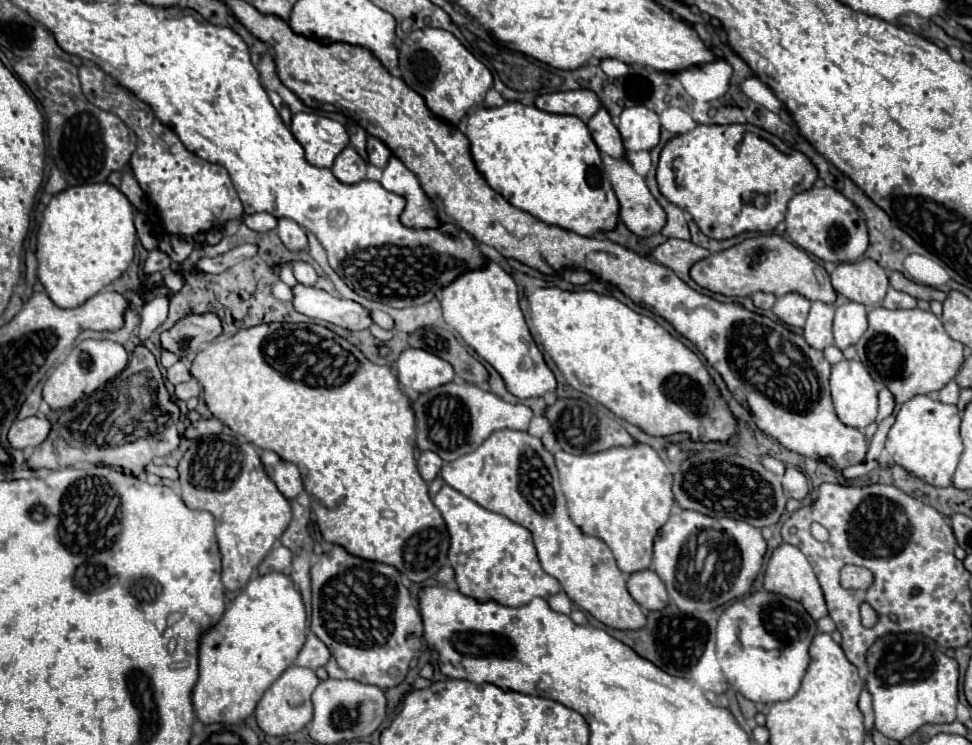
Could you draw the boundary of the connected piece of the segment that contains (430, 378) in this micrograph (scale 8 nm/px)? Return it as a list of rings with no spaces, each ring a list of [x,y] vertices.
[[[405,348],[397,360],[399,380],[403,386],[415,390],[417,394],[443,386],[455,378],[449,362],[437,358],[421,348]]]

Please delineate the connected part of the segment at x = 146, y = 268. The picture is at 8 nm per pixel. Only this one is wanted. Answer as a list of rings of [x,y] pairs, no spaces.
[[[153,250],[153,252],[149,252],[149,256],[143,264],[143,274],[153,276],[155,272],[165,272],[169,268],[171,268],[171,258],[161,250]]]

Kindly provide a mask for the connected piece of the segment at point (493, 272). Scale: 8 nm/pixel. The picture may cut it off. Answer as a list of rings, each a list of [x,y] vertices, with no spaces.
[[[487,260],[481,268],[457,276],[441,290],[441,308],[445,322],[453,326],[461,338],[503,376],[511,394],[525,400],[555,392],[557,380],[545,364],[545,358],[535,340],[531,338],[519,308],[517,286],[497,262]]]

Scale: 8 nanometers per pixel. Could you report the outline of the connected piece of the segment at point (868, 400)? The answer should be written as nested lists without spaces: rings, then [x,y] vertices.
[[[841,360],[831,368],[831,396],[839,420],[851,428],[867,428],[877,416],[877,388],[859,360]]]

